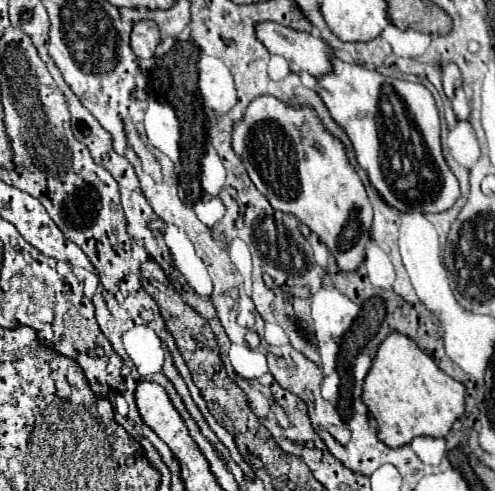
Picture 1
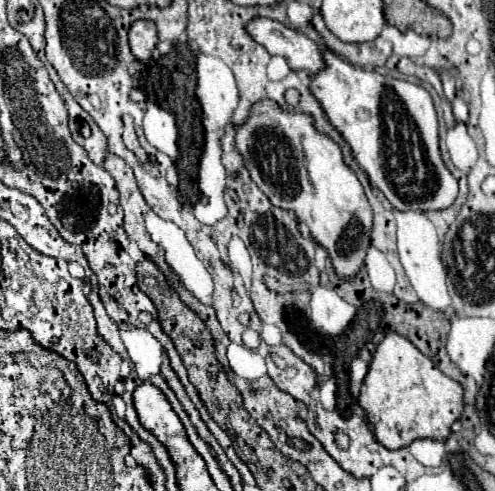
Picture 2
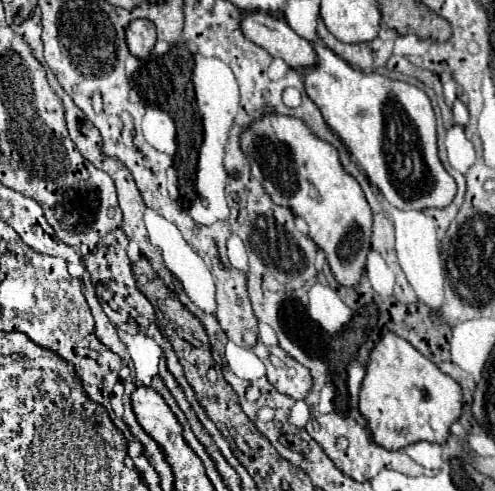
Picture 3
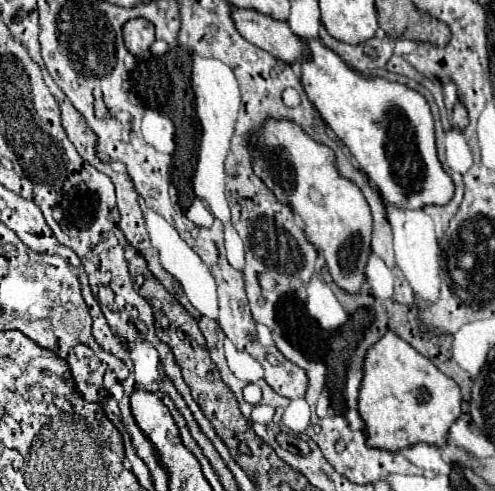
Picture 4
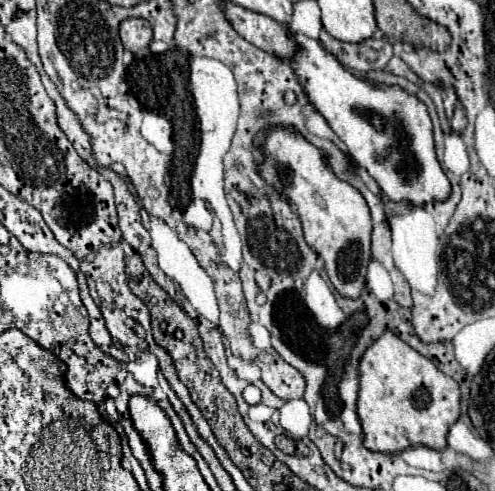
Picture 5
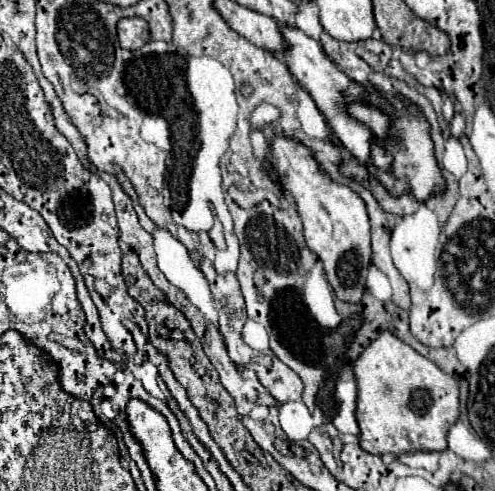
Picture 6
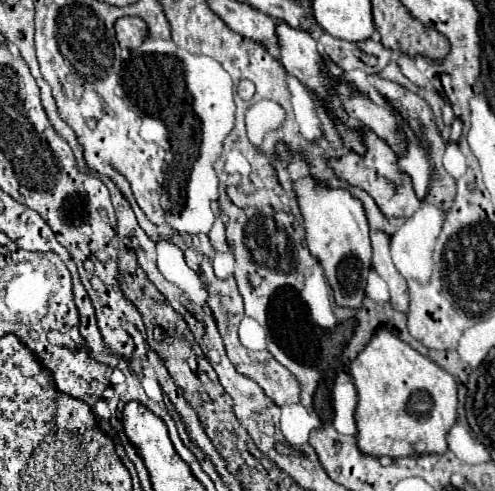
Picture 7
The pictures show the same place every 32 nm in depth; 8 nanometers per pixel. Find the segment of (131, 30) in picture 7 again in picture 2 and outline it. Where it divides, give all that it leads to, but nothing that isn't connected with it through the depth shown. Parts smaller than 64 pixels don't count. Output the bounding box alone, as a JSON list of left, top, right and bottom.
[128,20,156,60]

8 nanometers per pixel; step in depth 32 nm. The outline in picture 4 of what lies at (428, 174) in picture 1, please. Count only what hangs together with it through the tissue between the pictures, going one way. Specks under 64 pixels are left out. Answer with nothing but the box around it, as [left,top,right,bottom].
[300,40,454,208]

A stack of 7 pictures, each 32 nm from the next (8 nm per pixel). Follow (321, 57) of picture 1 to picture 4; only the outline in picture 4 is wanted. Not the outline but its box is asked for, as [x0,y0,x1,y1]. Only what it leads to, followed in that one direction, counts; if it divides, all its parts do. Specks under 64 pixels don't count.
[232,6,308,64]

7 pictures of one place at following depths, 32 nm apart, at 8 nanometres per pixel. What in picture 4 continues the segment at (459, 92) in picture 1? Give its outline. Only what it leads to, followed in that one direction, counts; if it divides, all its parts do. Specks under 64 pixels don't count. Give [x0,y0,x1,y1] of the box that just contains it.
[452,102,468,130]

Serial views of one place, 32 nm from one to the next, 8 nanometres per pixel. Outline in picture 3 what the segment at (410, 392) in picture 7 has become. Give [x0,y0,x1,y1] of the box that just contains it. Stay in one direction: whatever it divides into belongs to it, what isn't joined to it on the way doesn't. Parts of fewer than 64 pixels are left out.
[360,332,462,450]

